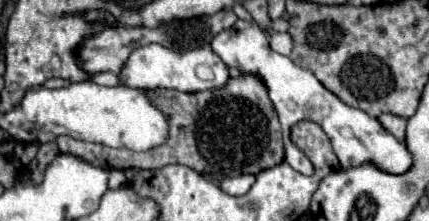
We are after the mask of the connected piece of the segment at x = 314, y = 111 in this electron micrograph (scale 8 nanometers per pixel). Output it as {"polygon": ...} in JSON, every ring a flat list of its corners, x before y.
{"polygon":[[237,20,237,24,233,24,233,28,221,32,221,36,213,38,211,48,229,68,239,68,239,72,243,72,243,74,253,74,255,78,259,78,265,84,265,88,269,90,269,98,279,114,279,122,281,122,281,130,283,130,283,144,285,144,285,162,293,170,297,170,305,176,313,174,313,164,309,162,309,158,305,158,305,154,301,154,299,148,293,146,289,140,289,128,299,120,311,120,311,122,317,122,319,126,323,126,325,134,329,136,329,140,333,144,333,150,339,158,339,166,343,170,363,164,363,162,371,162,377,168,381,168,385,172,393,172,393,174,401,174,401,172,409,170,411,156,409,156,407,148,393,134,389,134,379,124,377,118,371,118,369,114,361,112,359,108,347,106,337,96,333,96,333,92,329,92,313,76,313,72,293,64,287,56,273,52,269,48,267,34,257,26,257,22]]}

